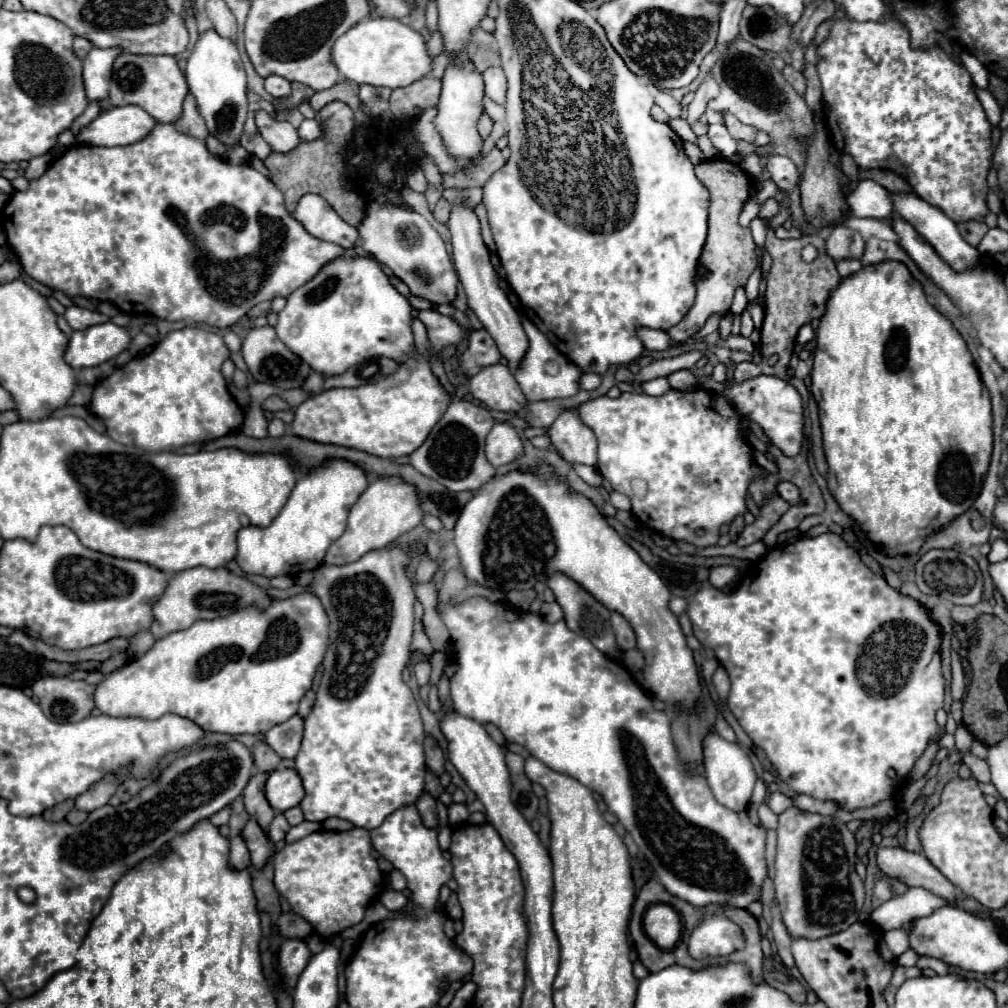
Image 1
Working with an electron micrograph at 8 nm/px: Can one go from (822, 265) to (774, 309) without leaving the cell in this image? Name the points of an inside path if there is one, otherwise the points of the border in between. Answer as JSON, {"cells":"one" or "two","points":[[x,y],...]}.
{"cells":"one","points":[[795,271],[781,293],[774,307]]}

